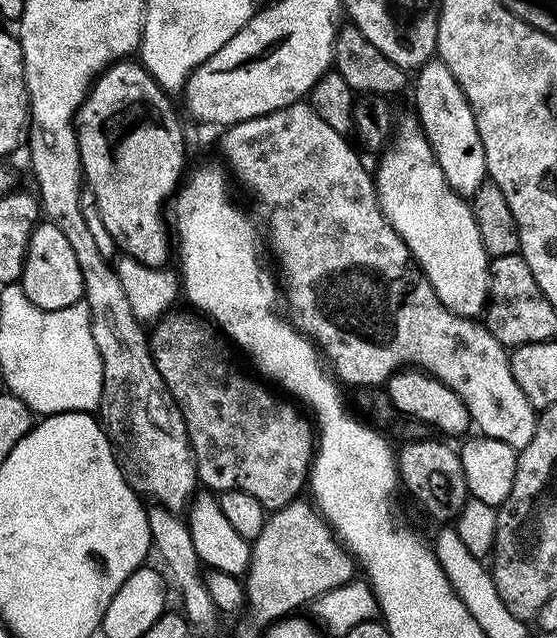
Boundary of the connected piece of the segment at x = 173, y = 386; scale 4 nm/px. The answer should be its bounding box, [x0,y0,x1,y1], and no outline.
[148,309,315,513]

